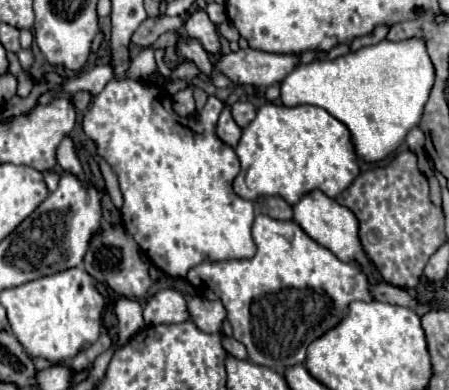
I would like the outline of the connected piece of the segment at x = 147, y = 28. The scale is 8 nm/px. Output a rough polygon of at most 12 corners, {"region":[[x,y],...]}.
{"region":[[181,16],[149,18],[135,30],[131,44],[147,48],[161,32],[179,28]]}

